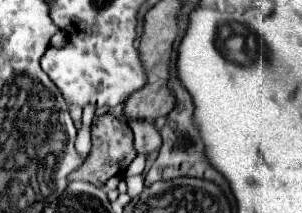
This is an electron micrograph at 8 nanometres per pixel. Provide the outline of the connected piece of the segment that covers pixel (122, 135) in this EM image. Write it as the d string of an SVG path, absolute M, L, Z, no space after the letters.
M113 114L97 116L93 120L91 140L93 140L93 148L91 148L91 152L87 156L87 162L73 174L71 180L83 180L83 182L103 186L105 180L109 180L111 176L121 176L137 156L135 146L133 146L133 132L129 128L129 124L125 120L121 120L121 118L115 118Z

